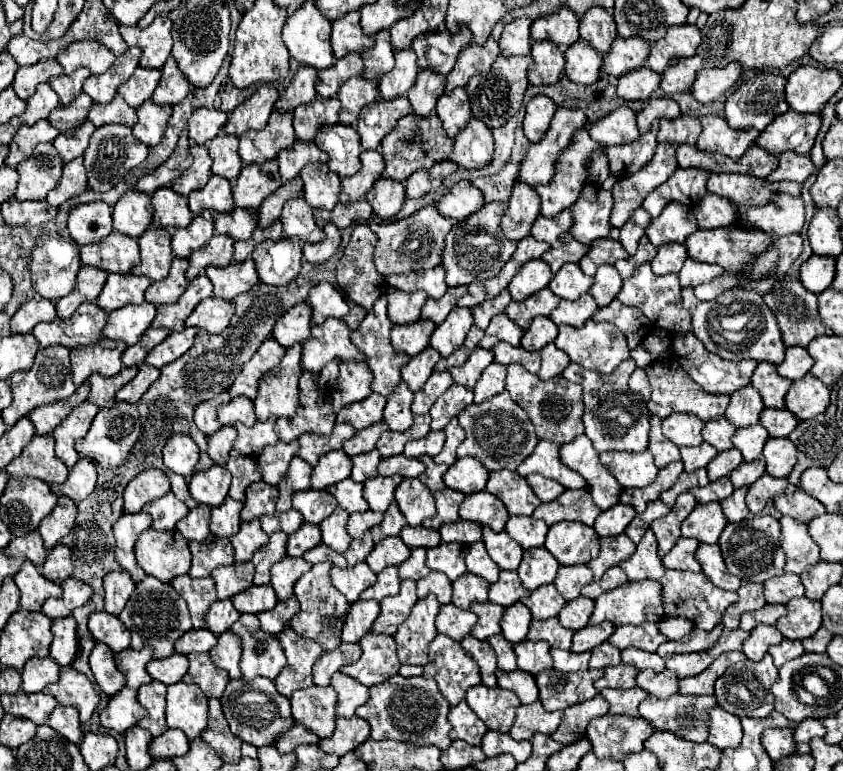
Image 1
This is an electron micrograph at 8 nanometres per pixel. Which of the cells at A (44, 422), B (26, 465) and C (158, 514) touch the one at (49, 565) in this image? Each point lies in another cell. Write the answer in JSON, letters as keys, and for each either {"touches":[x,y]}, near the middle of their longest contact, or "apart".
{"A":"apart","B":"apart","C":"apart"}

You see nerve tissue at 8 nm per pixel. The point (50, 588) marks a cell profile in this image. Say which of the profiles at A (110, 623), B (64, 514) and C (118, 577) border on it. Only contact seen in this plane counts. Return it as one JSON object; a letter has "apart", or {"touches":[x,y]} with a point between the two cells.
{"A":"apart","B":"apart","C":"apart"}

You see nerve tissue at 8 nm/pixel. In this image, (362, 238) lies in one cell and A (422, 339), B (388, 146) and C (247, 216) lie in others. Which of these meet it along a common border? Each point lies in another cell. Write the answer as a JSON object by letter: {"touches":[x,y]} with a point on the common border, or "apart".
{"A":"apart","B":"apart","C":"apart"}

